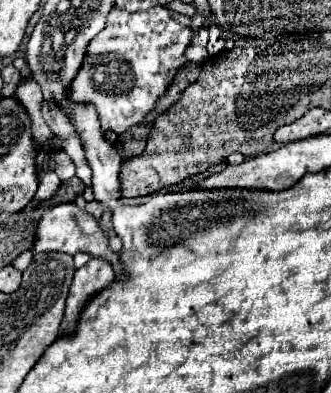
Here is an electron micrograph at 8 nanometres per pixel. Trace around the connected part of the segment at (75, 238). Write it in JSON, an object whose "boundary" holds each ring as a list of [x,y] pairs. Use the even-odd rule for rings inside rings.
{"boundary":[[[66,202],[66,204],[58,204],[54,206],[50,212],[46,212],[40,220],[38,220],[38,240],[34,242],[34,252],[66,252],[66,254],[76,254],[76,252],[86,252],[90,256],[102,256],[108,262],[112,262],[116,276],[124,274],[122,268],[118,266],[118,254],[112,252],[108,248],[108,238],[104,236],[104,232],[100,230],[96,218],[92,218],[90,214],[82,212],[74,202]]]}

